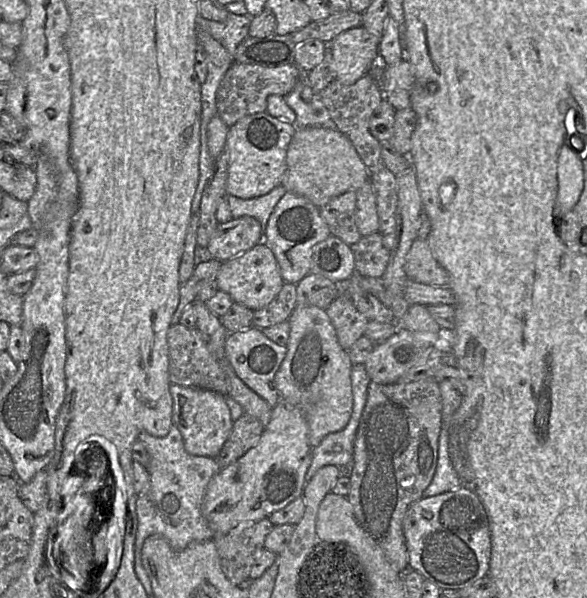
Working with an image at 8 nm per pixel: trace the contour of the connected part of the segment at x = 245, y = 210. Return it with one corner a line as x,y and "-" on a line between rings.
279,185
269,193
256,198
242,199
227,195
227,199
233,218
251,216
257,219
265,229
275,206
286,192
285,187

